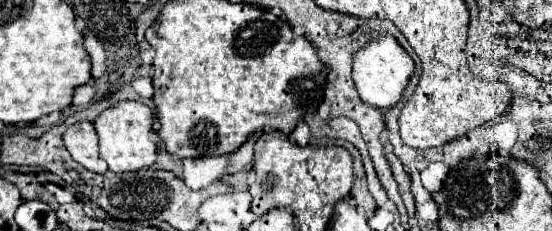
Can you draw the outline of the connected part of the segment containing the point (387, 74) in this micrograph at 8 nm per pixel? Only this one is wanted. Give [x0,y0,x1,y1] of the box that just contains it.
[353,32,415,110]

